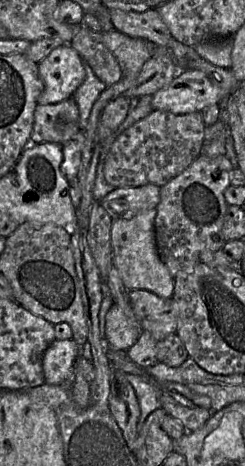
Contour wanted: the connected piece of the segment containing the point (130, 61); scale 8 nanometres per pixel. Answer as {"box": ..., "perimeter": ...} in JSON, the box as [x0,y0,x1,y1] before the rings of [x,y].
{"box":[102,30,154,78],"perimeter":[[[117,30],[103,31],[102,37],[121,68],[122,78],[135,78],[145,62],[153,56],[154,46],[144,39]]]}

